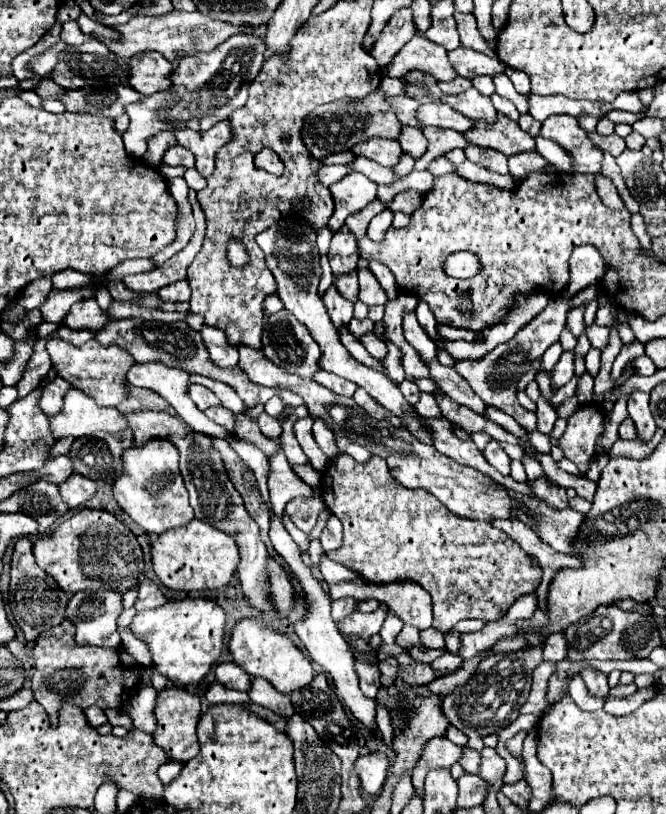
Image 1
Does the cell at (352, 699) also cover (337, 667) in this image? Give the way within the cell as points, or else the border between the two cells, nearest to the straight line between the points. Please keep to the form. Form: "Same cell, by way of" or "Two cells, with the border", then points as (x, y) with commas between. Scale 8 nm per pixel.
Same cell, by way of (342, 684)

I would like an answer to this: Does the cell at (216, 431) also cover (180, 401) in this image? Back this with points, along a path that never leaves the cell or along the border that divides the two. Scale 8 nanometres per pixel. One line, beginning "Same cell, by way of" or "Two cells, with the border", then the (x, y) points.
Same cell, by way of (197, 420)

